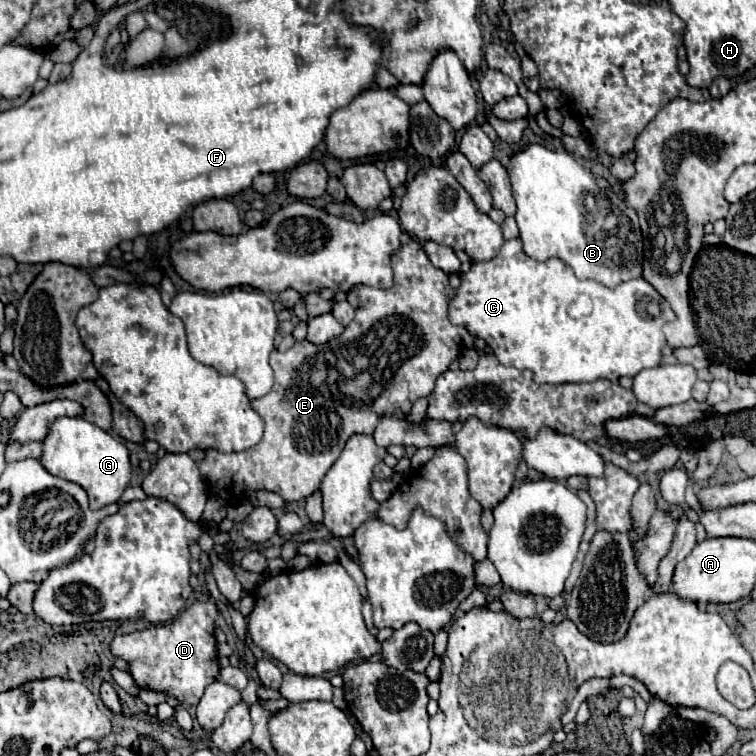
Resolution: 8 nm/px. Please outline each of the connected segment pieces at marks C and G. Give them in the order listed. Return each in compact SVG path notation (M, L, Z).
M515 238L515 240L507 240L499 254L487 262L473 262L471 264L471 270L469 270L469 276L467 274L461 274L461 286L457 288L455 296L451 298L449 302L449 320L453 324L459 324L459 326L465 326L471 334L483 338L495 352L495 356L501 360L501 364L509 364L509 366L515 366L515 368L527 368L533 372L533 380L543 384L543 382L549 382L549 384L565 384L565 382L593 382L593 380L599 380L599 378L607 378L607 380L619 380L621 376L635 376L641 368L653 368L653 366L659 366L661 364L661 358L663 358L663 348L667 346L667 340L665 340L665 334L663 334L663 324L667 322L665 318L675 318L675 312L671 310L671 306L667 304L667 300L643 278L637 278L637 280L629 280L629 282L623 282L619 284L617 288L607 288L603 284L597 284L595 280L577 280L573 270L563 264L561 260L557 258L551 258L547 262L537 262L533 258L529 258L523 248L521 248L521 240Z
M61 418L49 428L49 436L43 444L41 464L53 476L71 480L85 488L89 494L89 504L93 510L99 510L107 504L113 504L121 498L131 480L131 462L129 450L123 442L115 440L109 432L83 418Z

